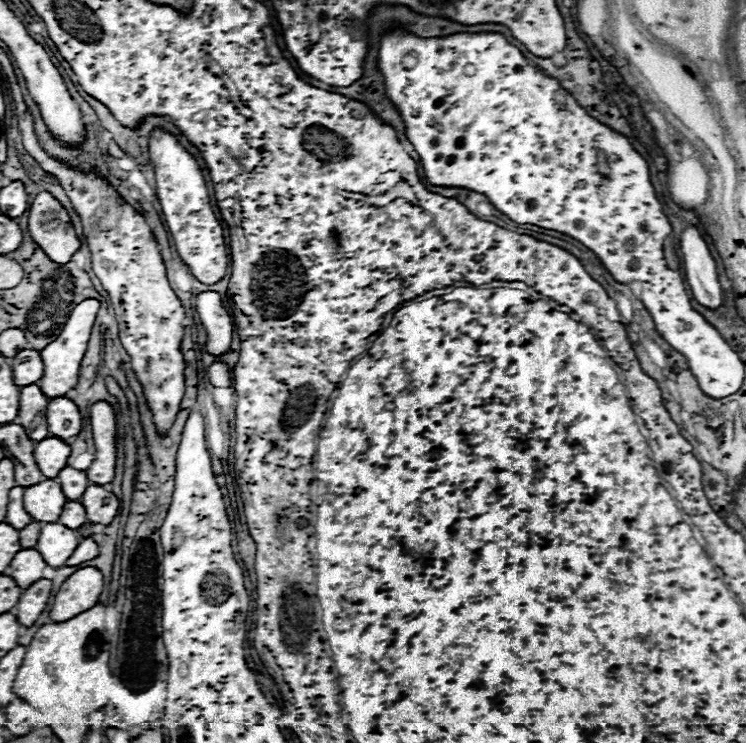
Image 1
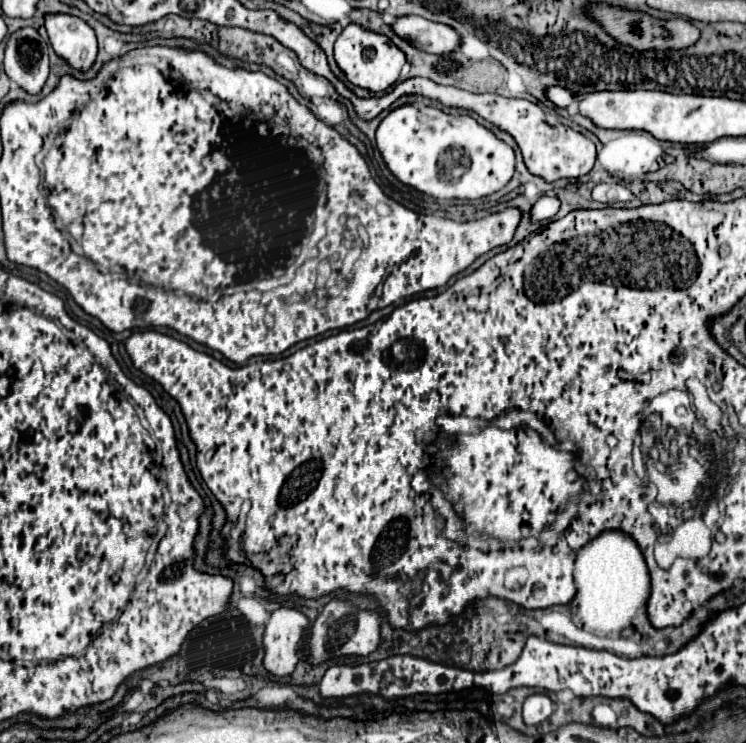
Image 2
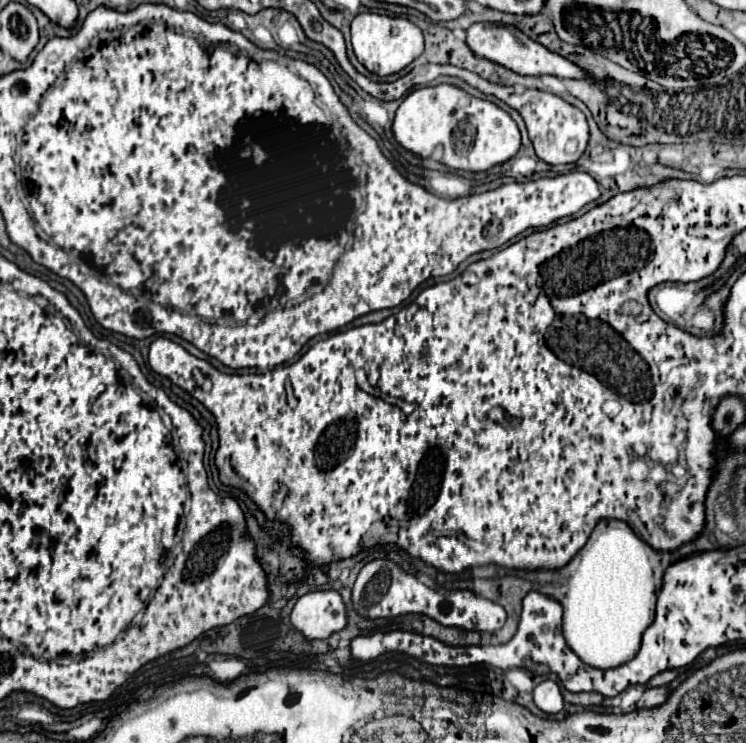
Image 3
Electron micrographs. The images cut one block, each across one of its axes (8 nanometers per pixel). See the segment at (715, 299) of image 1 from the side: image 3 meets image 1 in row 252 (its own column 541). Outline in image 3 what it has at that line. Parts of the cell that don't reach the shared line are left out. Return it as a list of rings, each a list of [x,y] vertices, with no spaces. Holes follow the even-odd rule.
[[[544,680],[544,682],[540,682],[540,684],[534,688],[532,696],[534,696],[534,704],[536,704],[542,712],[546,712],[546,714],[558,714],[558,712],[562,710],[562,706],[564,706],[560,688],[558,688],[558,684],[556,684],[554,680]]]

